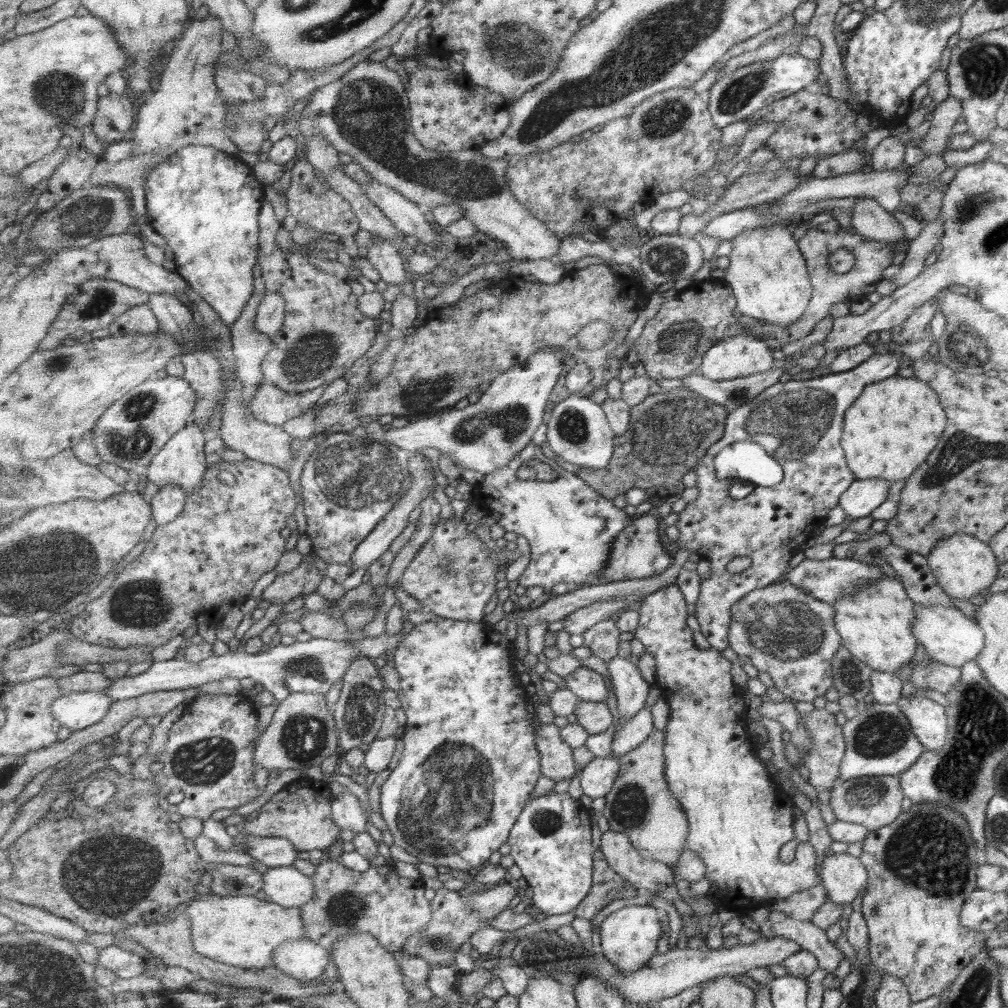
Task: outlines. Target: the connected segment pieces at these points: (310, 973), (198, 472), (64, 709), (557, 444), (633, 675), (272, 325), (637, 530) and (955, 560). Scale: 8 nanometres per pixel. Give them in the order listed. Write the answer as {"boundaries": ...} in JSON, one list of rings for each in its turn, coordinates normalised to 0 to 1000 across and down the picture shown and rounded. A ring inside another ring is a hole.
{"boundaries":[[[[286,933],[270,944],[270,956],[281,964],[297,971],[316,970],[324,956],[327,944],[312,933]]],[[[189,420],[184,426],[174,430],[169,438],[152,453],[146,464],[146,474],[149,485],[174,479],[183,484],[186,489],[196,485],[203,477],[205,452],[203,451],[203,433],[200,424]]],[[[105,685],[72,687],[58,692],[52,707],[63,721],[82,724],[100,716],[114,695]]],[[[567,391],[551,402],[543,422],[543,438],[548,448],[563,458],[584,464],[602,464],[609,454],[611,429],[605,423],[597,402],[584,394]]],[[[612,651],[602,661],[611,687],[614,714],[625,715],[632,706],[641,702],[647,680],[642,679],[633,661],[622,653]]],[[[264,290],[256,306],[253,325],[271,335],[281,325],[284,300],[278,290]]],[[[633,510],[628,518],[617,529],[613,530],[605,550],[605,557],[601,564],[597,565],[597,571],[593,576],[621,576],[652,572],[658,566],[669,561],[669,552],[660,548],[654,532],[654,516],[650,512]]],[[[947,529],[942,533],[932,535],[918,553],[932,583],[940,591],[951,595],[960,596],[963,591],[979,587],[979,583],[989,573],[985,547],[978,539],[960,530]]]]}

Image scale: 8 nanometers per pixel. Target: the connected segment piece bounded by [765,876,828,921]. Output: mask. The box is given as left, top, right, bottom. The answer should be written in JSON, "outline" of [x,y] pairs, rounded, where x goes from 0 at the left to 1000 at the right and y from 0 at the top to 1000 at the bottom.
{"outline":[[[813,869],[812,876],[806,881],[785,887],[783,891],[777,893],[765,894],[759,900],[763,904],[778,905],[781,910],[789,913],[802,914],[813,899],[816,897],[816,894],[820,892],[820,884],[818,884]]]}

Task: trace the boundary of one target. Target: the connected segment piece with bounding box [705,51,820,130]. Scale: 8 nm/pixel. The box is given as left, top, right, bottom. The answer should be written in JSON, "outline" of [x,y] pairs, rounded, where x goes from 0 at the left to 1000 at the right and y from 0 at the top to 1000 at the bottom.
{"outline":[[[774,54],[767,60],[746,62],[717,74],[708,80],[700,91],[700,102],[708,125],[714,129],[726,121],[737,120],[750,109],[763,105],[768,99],[783,95],[811,79],[813,64],[791,54]]]}

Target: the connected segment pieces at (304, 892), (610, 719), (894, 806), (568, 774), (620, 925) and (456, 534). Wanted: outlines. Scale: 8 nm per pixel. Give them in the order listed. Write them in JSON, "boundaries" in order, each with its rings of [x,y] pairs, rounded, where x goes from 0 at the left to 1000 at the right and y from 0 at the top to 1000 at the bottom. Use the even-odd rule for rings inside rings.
{"boundaries":[[[[291,858],[267,861],[262,874],[266,894],[285,901],[299,901],[315,886],[311,871]]],[[[574,696],[569,709],[571,716],[579,720],[586,729],[600,726],[604,721],[610,721],[610,718],[608,719],[610,710],[604,704],[602,696]]],[[[891,769],[866,771],[852,770],[831,775],[823,784],[822,799],[829,813],[857,819],[861,824],[880,819],[894,806],[893,798],[896,787],[891,775]]],[[[531,714],[530,722],[535,745],[538,746],[537,768],[550,776],[568,772],[574,761],[568,752],[568,742],[558,731],[557,722]]],[[[626,898],[606,906],[594,919],[595,942],[607,952],[619,966],[626,966],[638,960],[652,944],[652,935],[656,931],[656,905],[646,898]]],[[[459,515],[437,517],[430,532],[417,544],[397,575],[406,590],[420,597],[423,605],[446,615],[478,617],[481,601],[493,585],[493,555],[483,553],[483,543],[465,527]]]]}

